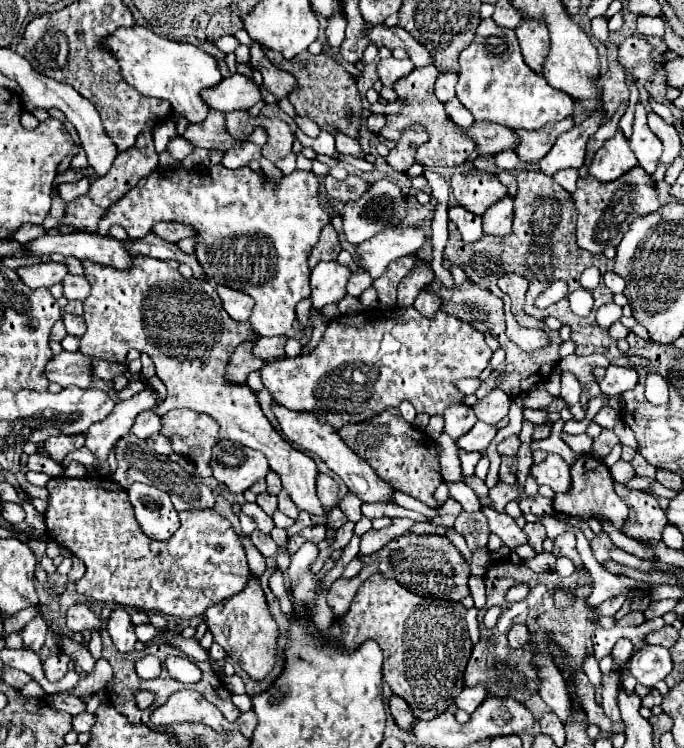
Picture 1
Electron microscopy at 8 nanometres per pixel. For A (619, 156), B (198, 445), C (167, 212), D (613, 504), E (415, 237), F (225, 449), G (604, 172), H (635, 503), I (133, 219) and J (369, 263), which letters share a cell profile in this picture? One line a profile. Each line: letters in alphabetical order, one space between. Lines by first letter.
A G
B
C I
D
E J
F
H

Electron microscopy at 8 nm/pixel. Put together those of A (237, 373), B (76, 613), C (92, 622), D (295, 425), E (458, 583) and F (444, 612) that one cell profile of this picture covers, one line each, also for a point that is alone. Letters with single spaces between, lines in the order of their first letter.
A
B C
D
E
F

